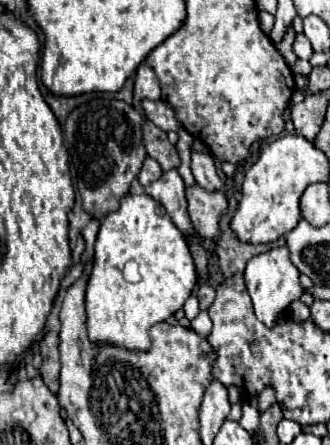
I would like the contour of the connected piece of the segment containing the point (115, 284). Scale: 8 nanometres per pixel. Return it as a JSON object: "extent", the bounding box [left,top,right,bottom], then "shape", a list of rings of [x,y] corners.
{"extent":[87,194,197,350],"shape":[[[127,194],[119,210],[101,220],[95,264],[87,284],[87,330],[95,344],[111,342],[129,350],[149,350],[149,328],[183,308],[197,284],[197,270],[183,232],[149,194]]]}

